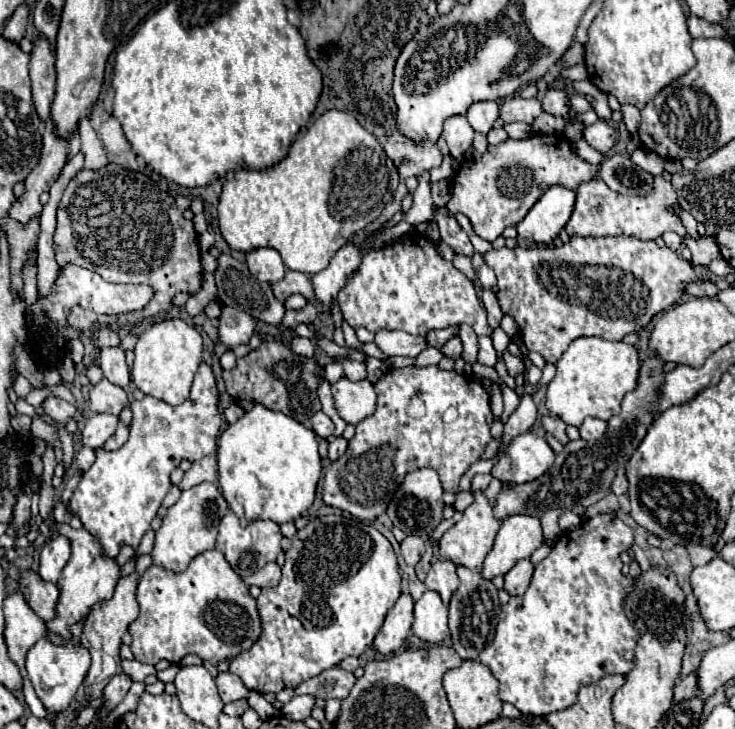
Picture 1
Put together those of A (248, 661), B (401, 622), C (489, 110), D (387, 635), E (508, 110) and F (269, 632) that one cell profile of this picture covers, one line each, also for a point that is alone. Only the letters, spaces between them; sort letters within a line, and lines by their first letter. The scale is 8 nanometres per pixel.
A F
B D
C
E

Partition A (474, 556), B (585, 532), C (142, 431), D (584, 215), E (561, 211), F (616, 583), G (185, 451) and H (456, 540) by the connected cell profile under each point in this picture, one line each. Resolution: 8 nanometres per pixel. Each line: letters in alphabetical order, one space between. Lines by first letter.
A H
B F
C G
D
E

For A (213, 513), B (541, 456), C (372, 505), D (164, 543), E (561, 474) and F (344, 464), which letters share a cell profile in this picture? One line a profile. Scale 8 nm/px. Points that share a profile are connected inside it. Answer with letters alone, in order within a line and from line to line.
A D
B
C F
E

